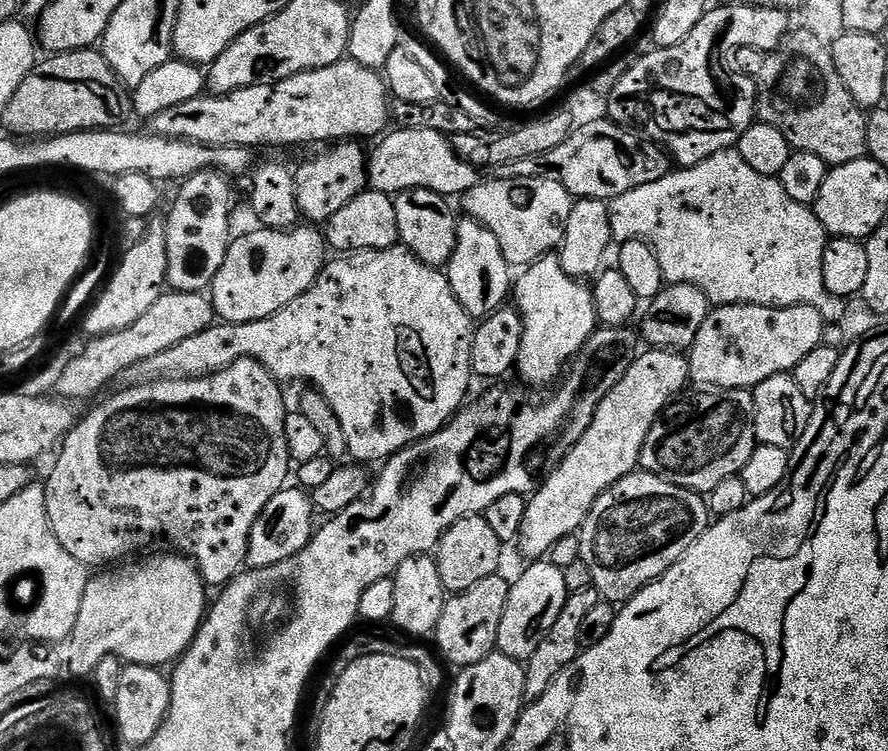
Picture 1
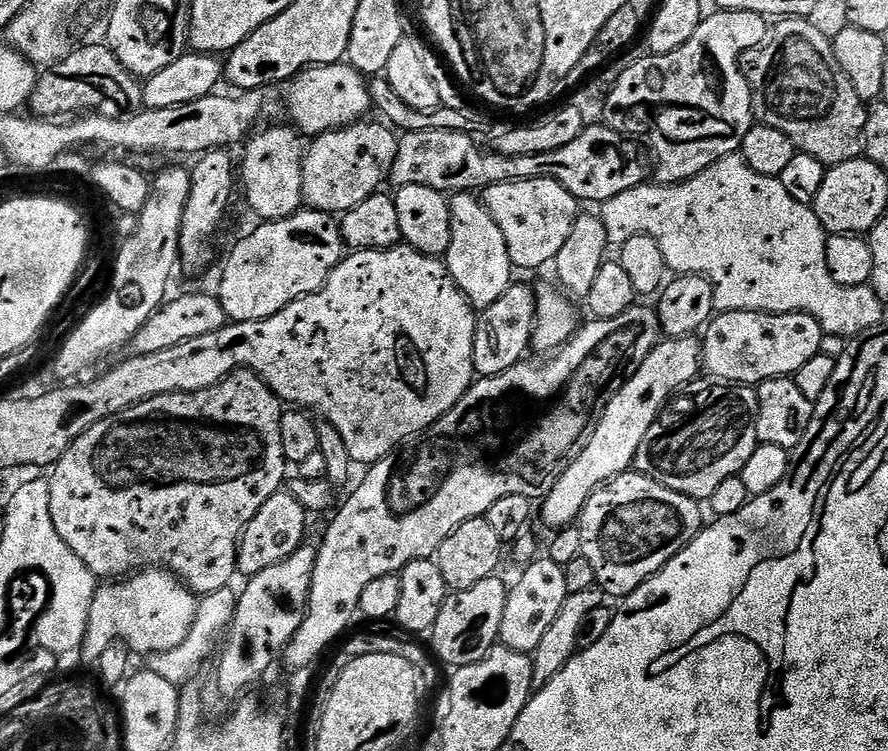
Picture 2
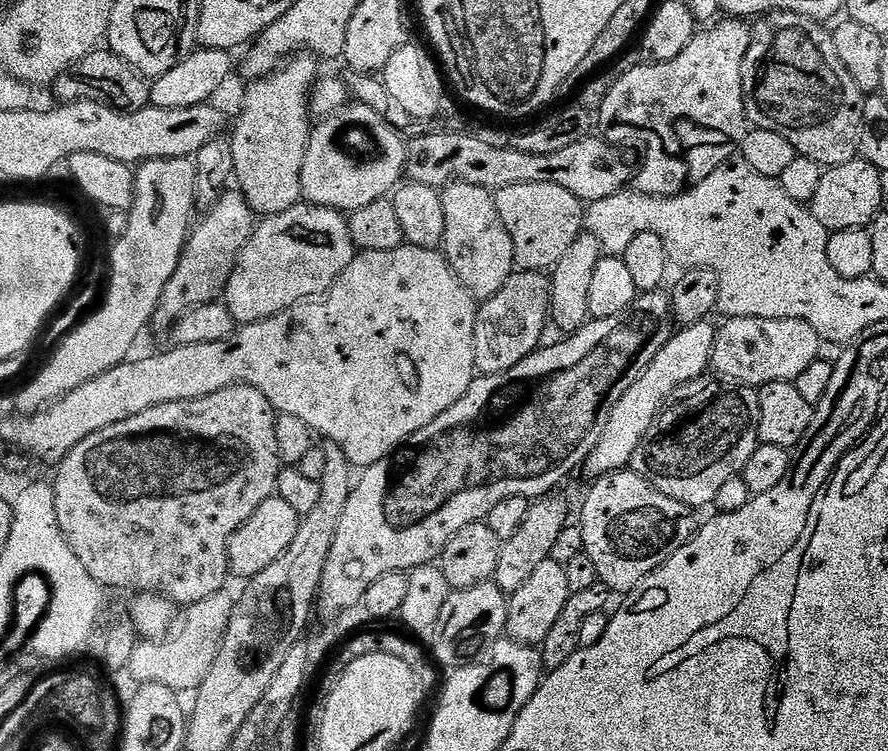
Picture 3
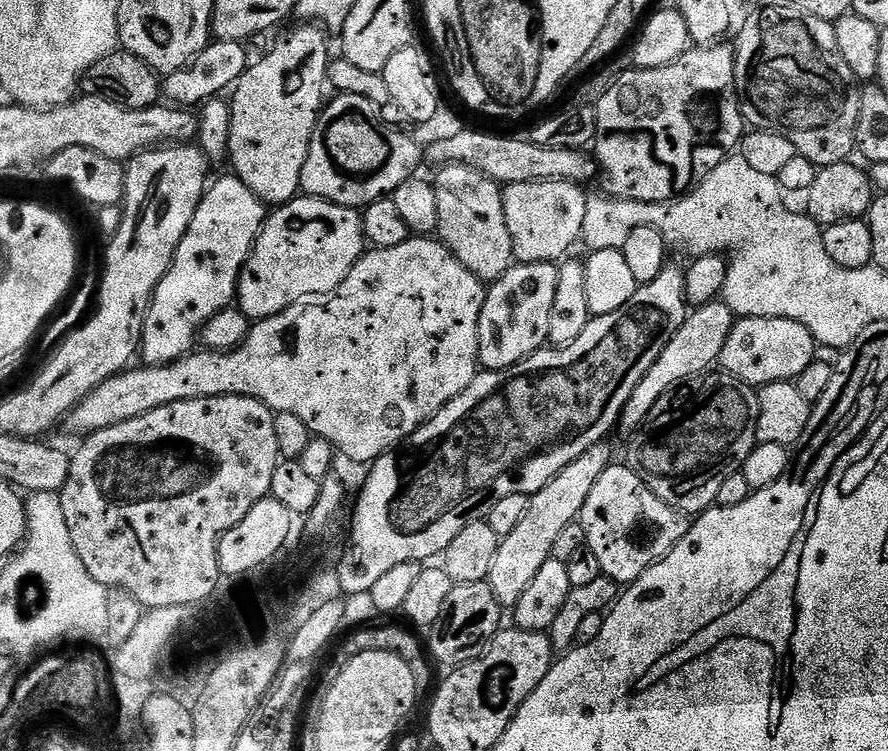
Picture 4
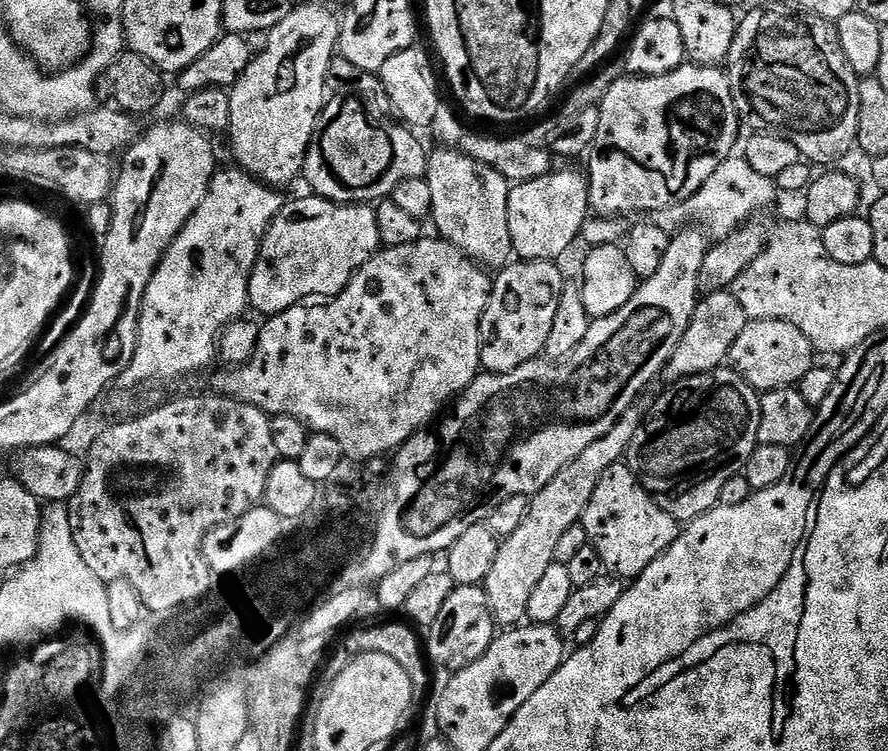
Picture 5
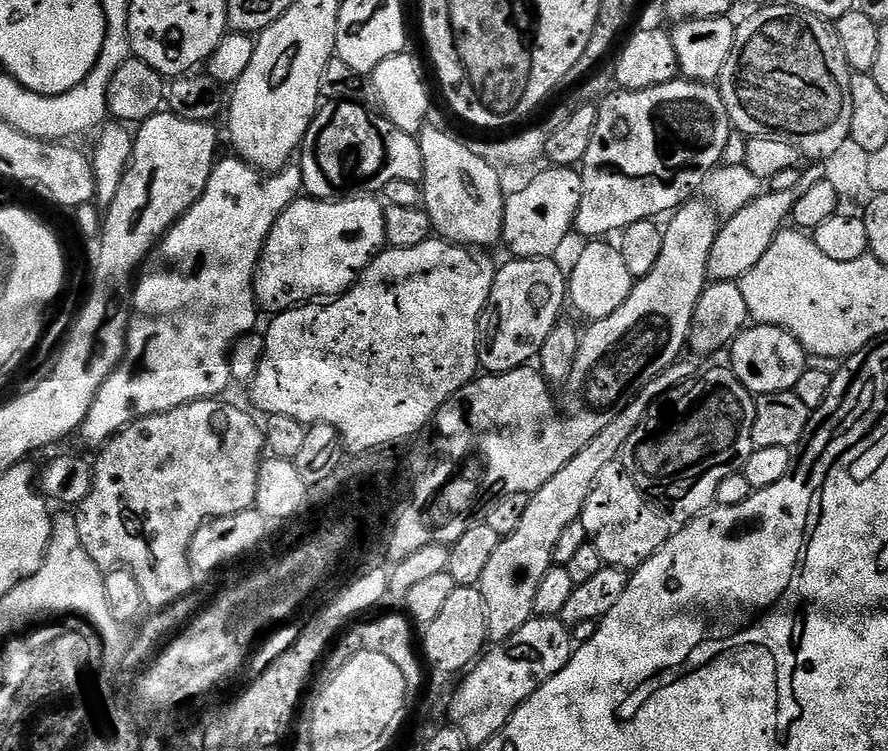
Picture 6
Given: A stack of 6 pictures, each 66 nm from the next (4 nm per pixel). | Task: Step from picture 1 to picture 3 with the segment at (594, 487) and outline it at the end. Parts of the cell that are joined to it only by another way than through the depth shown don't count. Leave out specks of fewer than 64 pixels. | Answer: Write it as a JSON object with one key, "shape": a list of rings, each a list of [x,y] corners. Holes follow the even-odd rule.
{"shape":[[[700,320],[697,324],[673,331],[670,342],[666,342],[666,346],[658,350],[658,358],[654,358],[654,362],[646,366],[642,378],[634,382],[634,386],[630,386],[630,390],[626,390],[622,398],[618,398],[610,414],[610,422],[606,422],[606,430],[602,430],[602,438],[586,461],[586,469],[588,468],[592,478],[605,476],[607,472],[619,472],[631,465],[634,450],[638,450],[638,442],[642,442],[642,434],[650,430],[654,418],[665,407],[666,401],[677,395],[676,388],[698,379],[704,371],[709,371],[717,331],[717,325],[712,325],[708,320]]]}

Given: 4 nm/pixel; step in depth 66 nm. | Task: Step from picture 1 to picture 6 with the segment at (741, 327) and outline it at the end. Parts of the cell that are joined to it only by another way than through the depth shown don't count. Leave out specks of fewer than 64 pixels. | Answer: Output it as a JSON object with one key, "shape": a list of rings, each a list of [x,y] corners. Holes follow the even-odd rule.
{"shape":[[[753,323],[751,326],[745,328],[743,332],[738,333],[730,345],[731,352],[731,372],[742,382],[742,386],[746,386],[748,391],[756,396],[793,391],[798,378],[802,378],[805,368],[809,367],[810,364],[808,353],[804,351],[803,346],[794,338],[794,334],[790,334],[778,326],[770,326],[769,324]]]}

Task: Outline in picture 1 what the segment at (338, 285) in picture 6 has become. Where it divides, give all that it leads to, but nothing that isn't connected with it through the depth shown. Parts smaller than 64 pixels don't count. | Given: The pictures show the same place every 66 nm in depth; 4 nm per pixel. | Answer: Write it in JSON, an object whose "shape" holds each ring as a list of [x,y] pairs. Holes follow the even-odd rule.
{"shape":[[[297,226],[287,230],[257,227],[257,232],[237,235],[228,246],[226,262],[212,279],[210,299],[225,324],[258,322],[273,316],[294,298],[306,294],[326,263],[326,236],[319,227]]]}

